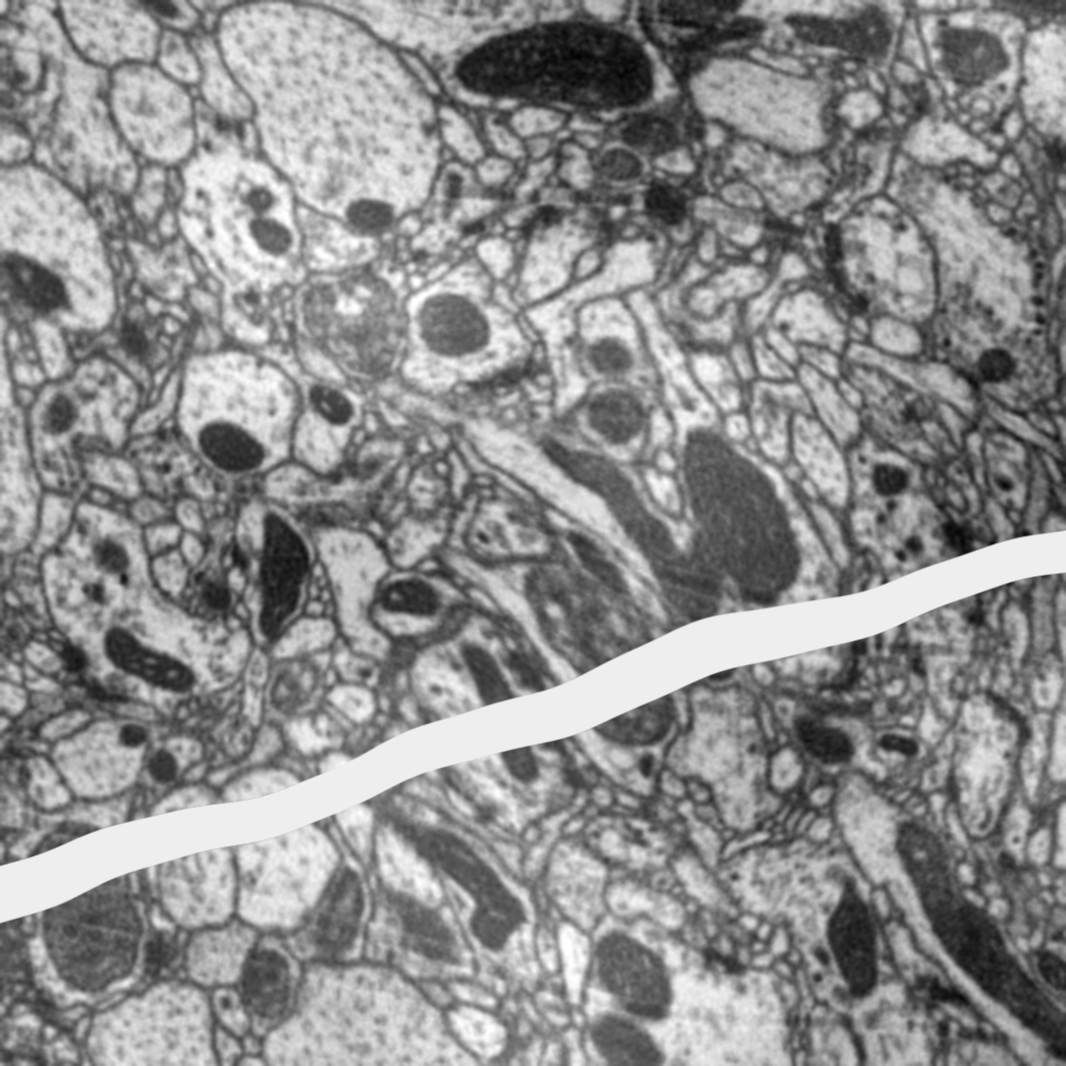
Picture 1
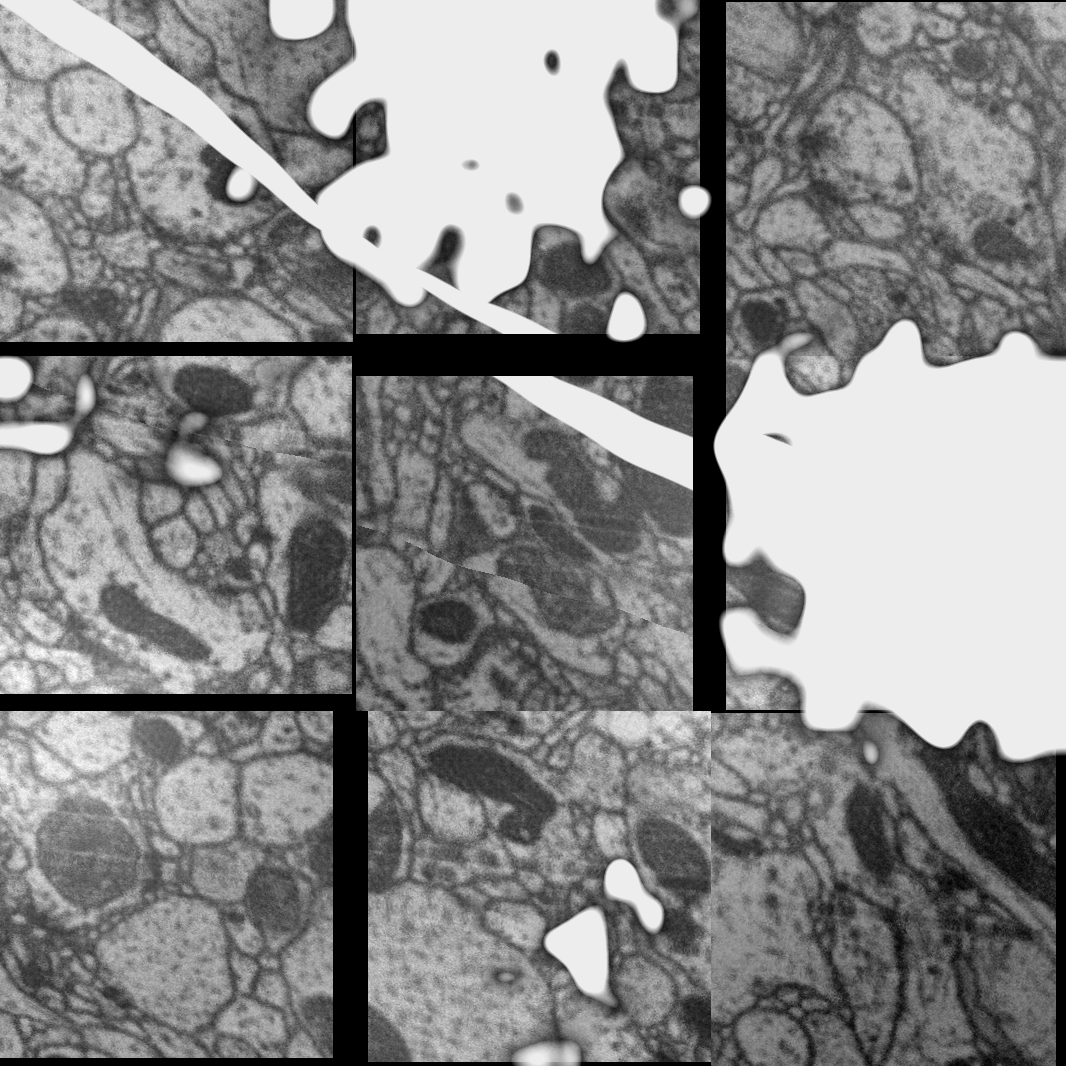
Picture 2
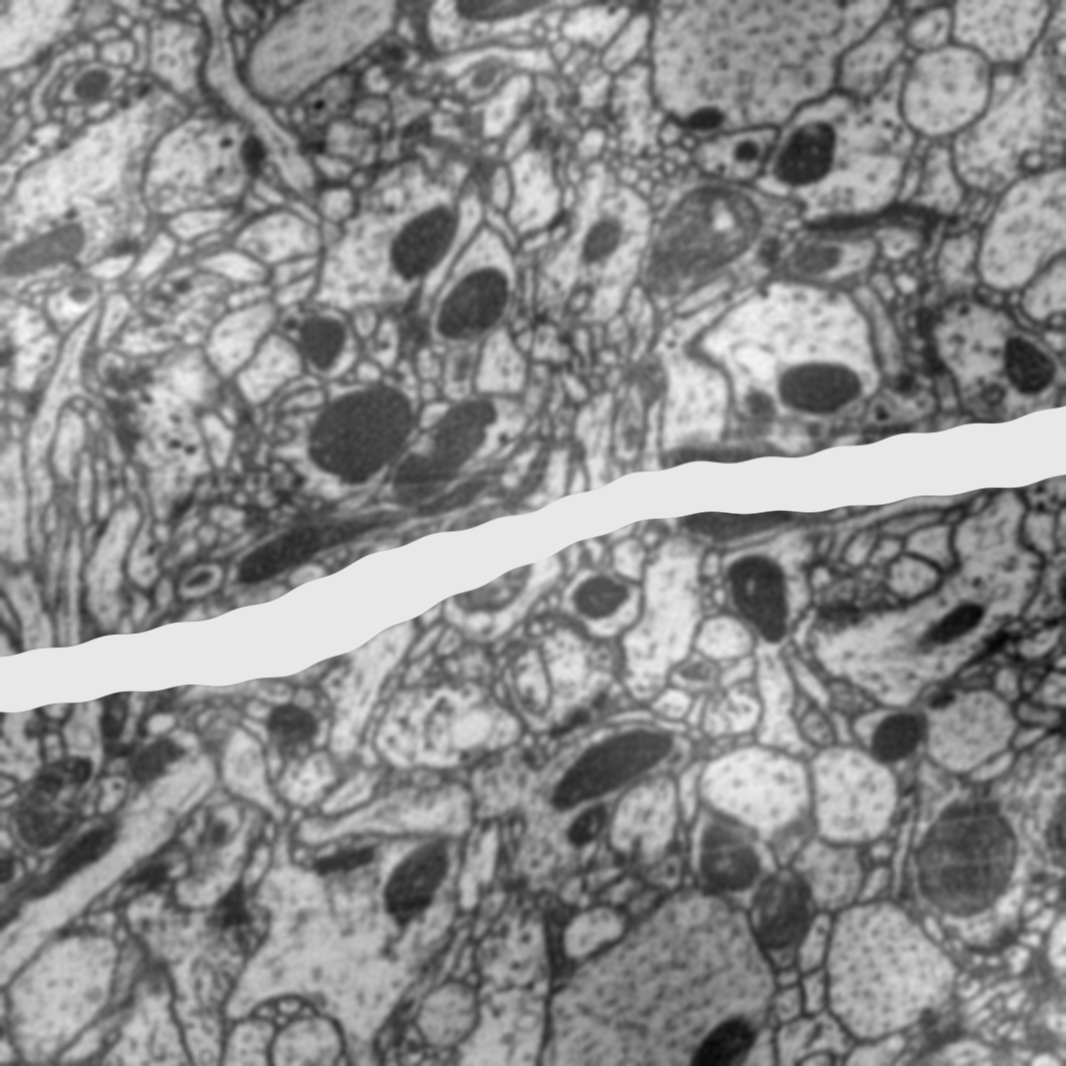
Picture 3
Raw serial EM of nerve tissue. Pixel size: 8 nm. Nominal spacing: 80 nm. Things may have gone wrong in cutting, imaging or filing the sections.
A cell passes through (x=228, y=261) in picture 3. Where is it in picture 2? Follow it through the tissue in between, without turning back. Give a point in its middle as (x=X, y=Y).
(x=842, y=254)

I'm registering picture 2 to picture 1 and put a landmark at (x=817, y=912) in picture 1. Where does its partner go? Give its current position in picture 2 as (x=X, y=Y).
(x=825, y=796)

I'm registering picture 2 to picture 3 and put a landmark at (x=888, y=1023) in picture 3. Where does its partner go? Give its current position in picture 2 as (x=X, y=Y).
(x=164, y=1010)

